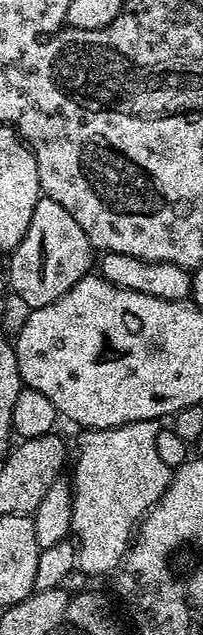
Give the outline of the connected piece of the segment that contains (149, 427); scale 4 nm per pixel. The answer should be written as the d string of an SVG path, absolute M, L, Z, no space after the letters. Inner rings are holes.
M157 420L128 422L115 428L87 431L78 452L72 475L72 526L76 541L76 564L87 577L106 576L117 572L130 551L142 517L157 504L170 485L172 469L156 451L160 431Z

